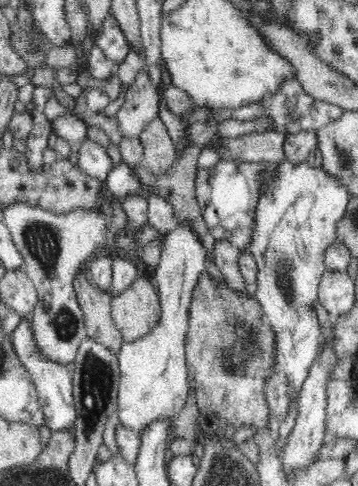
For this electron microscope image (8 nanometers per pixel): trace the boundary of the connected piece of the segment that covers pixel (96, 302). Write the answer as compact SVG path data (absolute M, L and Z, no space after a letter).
M79 268L79 272L75 274L73 284L79 306L84 314L88 337L100 342L113 354L118 355L124 338L112 319L113 296L109 292L100 291L91 286L82 270L83 268Z

